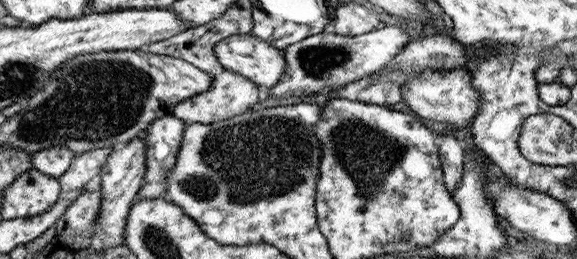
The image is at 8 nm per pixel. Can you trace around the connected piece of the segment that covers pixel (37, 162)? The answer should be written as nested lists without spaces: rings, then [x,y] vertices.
[[[51,146],[32,155],[32,168],[57,179],[68,172],[75,156],[74,152],[67,146]]]

